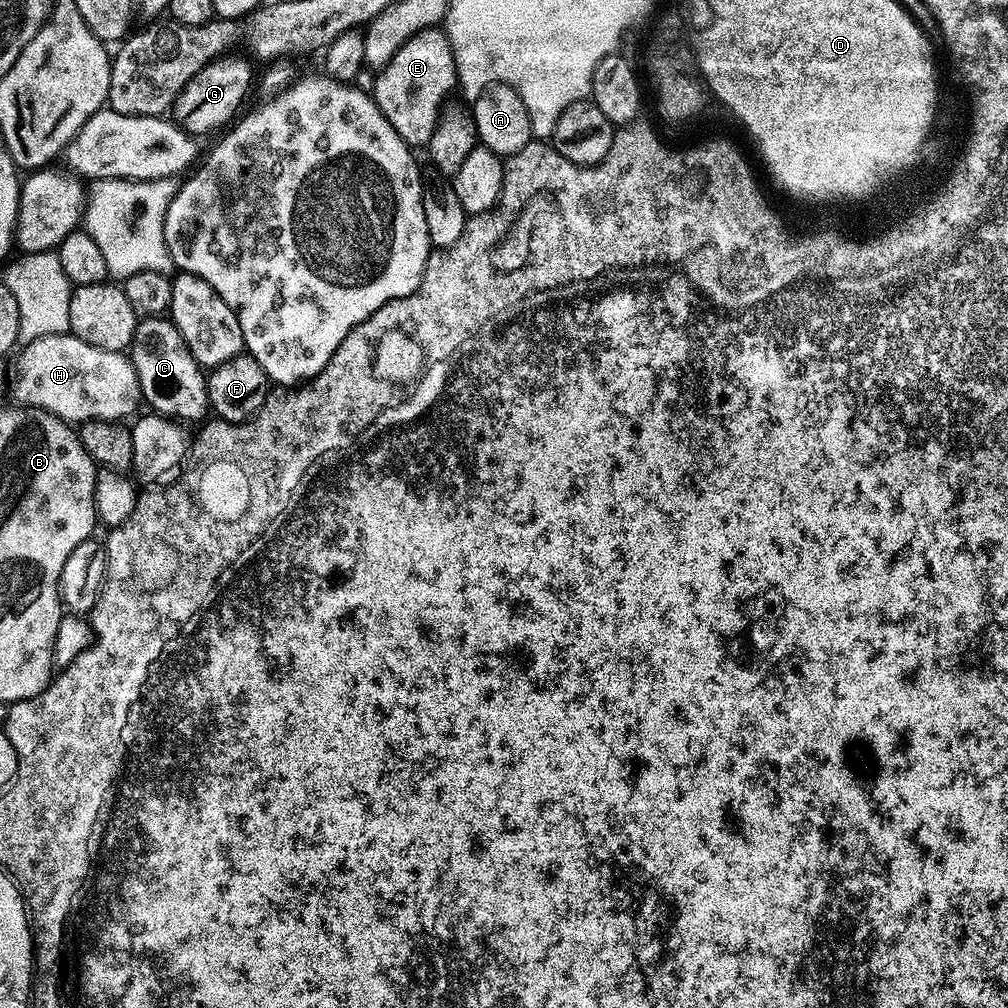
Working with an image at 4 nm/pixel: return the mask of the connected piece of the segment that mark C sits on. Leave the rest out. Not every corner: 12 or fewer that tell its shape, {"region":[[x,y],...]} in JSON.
{"region":[[175,324],[136,325],[143,401],[183,423],[210,410],[205,371]]}

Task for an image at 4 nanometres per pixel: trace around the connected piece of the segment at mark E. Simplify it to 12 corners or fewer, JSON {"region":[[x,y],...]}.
{"region":[[447,31],[414,34],[374,99],[409,146],[427,145],[458,84]]}

